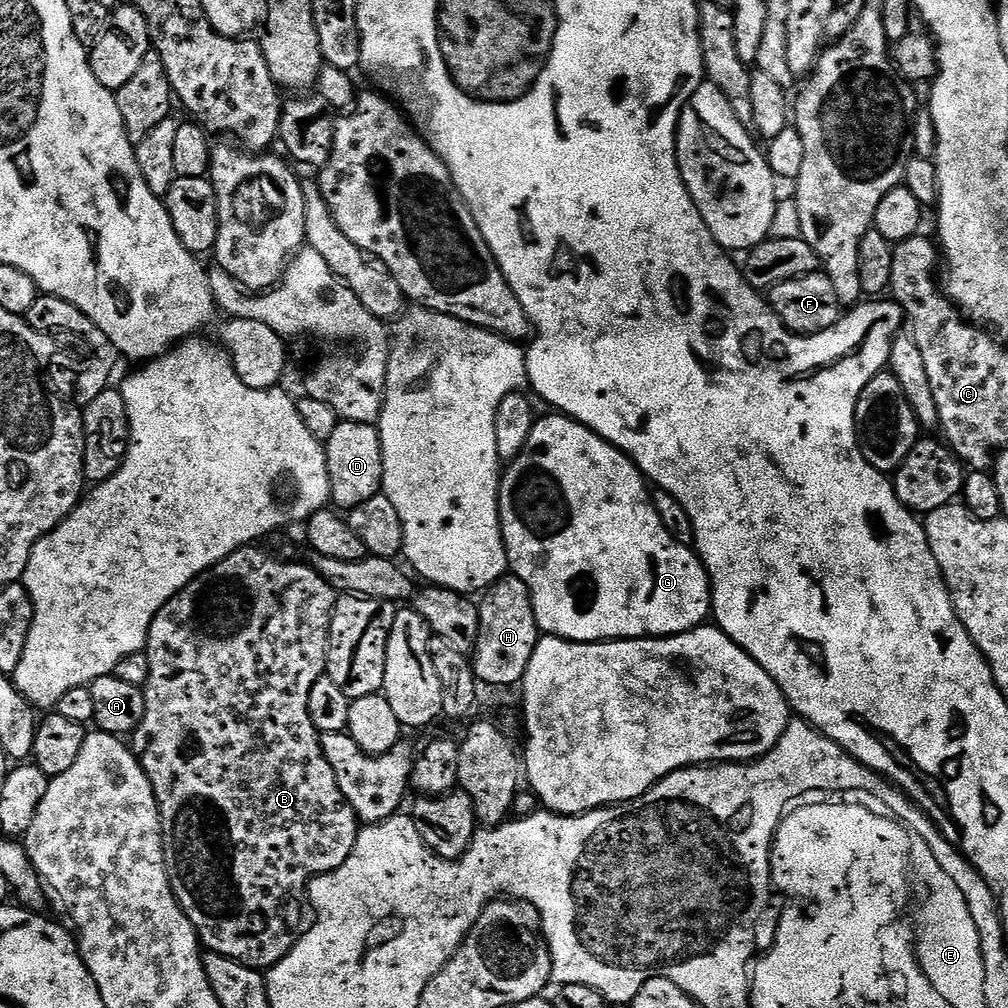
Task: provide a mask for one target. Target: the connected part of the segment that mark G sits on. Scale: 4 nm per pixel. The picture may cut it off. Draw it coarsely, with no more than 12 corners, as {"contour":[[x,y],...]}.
{"contour":[[541,415],[500,477],[541,633],[677,636],[708,571],[644,473]]}

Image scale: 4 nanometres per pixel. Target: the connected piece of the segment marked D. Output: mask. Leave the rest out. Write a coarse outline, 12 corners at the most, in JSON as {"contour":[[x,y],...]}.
{"contour":[[339,421],[325,443],[337,509],[379,495],[375,425]]}

